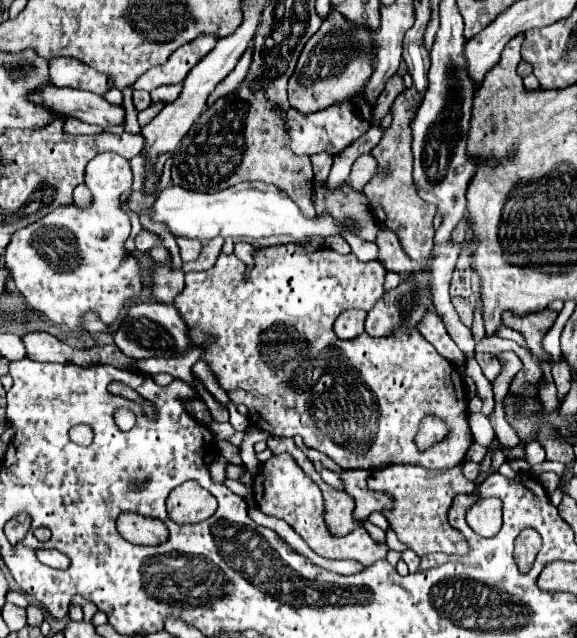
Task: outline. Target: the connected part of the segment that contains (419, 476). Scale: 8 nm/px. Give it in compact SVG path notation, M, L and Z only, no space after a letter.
M391 465L375 471L369 477L369 487L387 491L393 497L393 511L389 511L389 525L395 529L401 543L413 549L419 557L441 551L441 553L469 553L469 543L461 531L447 523L447 511L459 493L471 493L475 489L473 481L467 481L461 475L461 469L449 471L427 471L415 465Z

